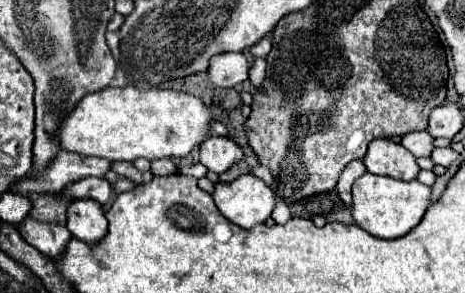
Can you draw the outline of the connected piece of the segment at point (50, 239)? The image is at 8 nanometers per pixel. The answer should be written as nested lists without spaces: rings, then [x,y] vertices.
[[[25,218],[19,224],[19,232],[23,240],[31,246],[35,246],[39,252],[45,252],[45,256],[61,256],[71,240],[71,232],[65,226],[59,224],[39,224],[37,220]]]

